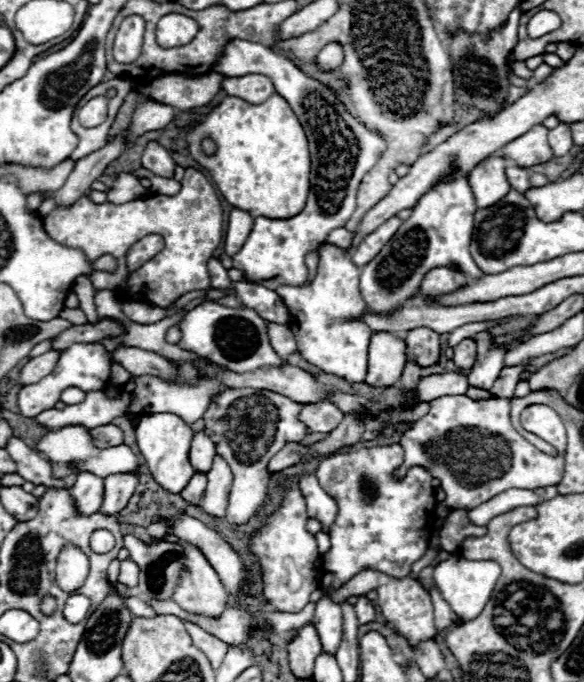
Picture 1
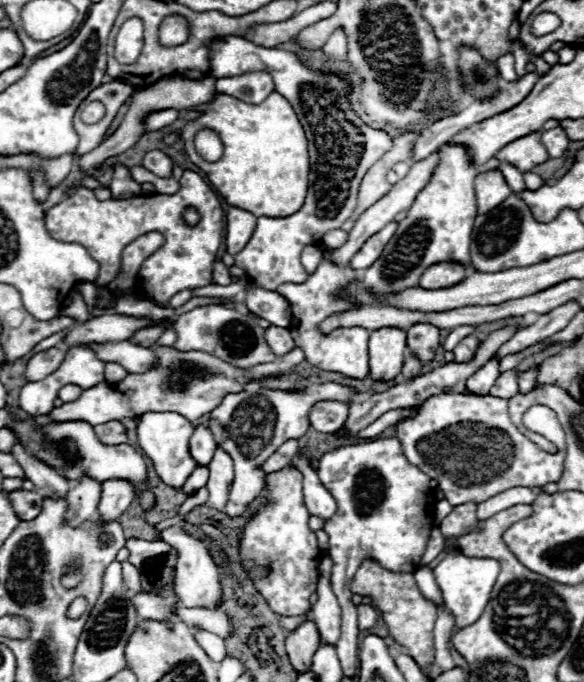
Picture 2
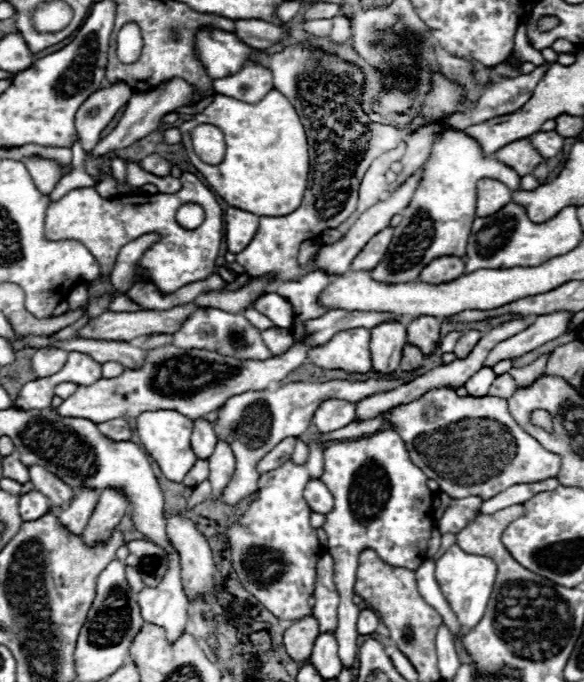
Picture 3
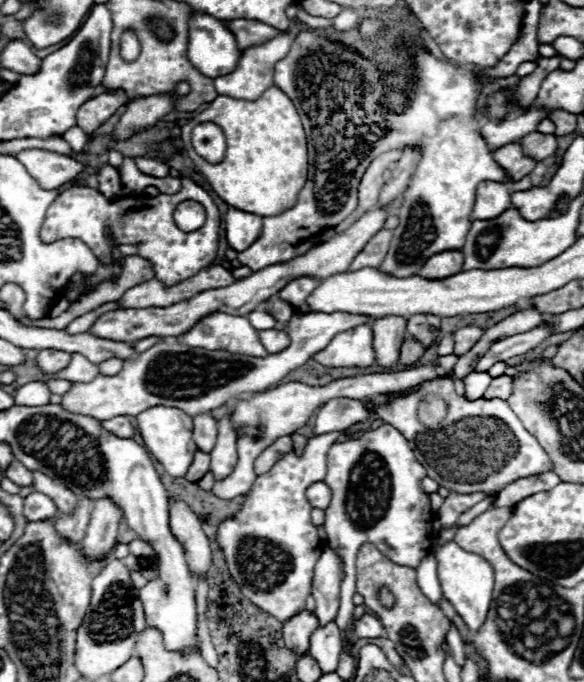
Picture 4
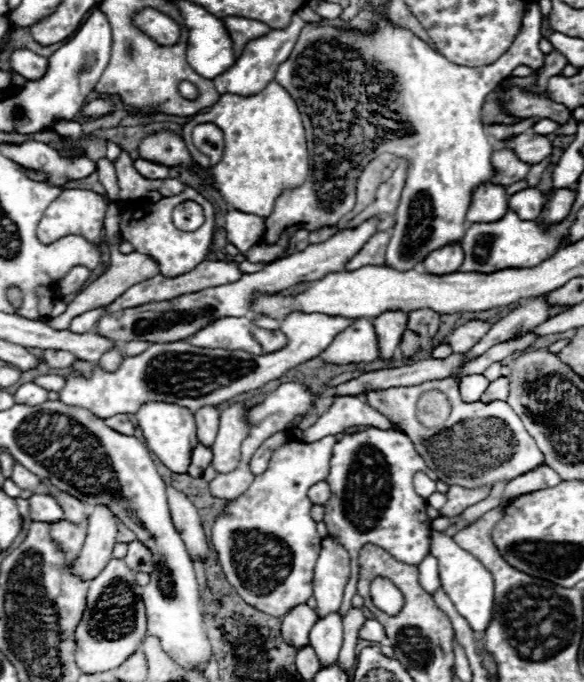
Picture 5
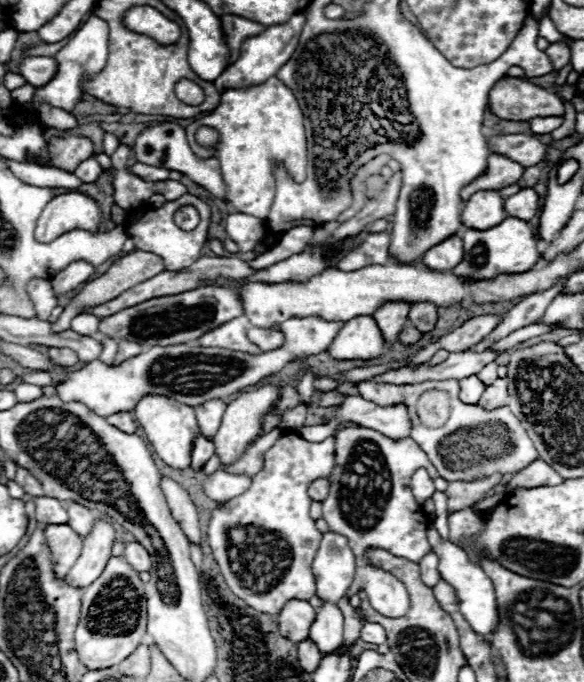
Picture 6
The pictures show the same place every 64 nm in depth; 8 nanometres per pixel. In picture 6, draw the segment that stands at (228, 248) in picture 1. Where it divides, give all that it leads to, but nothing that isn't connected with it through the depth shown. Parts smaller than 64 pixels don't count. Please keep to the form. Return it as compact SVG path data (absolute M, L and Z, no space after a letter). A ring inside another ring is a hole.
M236 212L226 218L226 232L228 232L228 238L232 238L238 244L240 252L248 252L266 234L266 226L264 226L264 220Z

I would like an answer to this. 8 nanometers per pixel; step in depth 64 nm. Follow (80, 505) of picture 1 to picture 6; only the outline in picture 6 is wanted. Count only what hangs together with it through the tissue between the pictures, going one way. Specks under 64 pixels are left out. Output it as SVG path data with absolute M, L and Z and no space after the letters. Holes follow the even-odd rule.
M48 524L44 526L44 538L52 552L56 578L66 578L68 570L80 556L82 538L68 524Z

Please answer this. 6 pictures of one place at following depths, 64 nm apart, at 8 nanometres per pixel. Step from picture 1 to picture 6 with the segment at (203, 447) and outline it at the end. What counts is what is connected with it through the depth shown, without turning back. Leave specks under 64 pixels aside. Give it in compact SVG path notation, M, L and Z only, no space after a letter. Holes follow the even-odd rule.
M216 398L216 400L208 400L208 402L204 402L204 404L200 404L200 406L194 408L202 434L206 434L208 438L214 438L220 422L222 422L226 406L228 404L224 400Z

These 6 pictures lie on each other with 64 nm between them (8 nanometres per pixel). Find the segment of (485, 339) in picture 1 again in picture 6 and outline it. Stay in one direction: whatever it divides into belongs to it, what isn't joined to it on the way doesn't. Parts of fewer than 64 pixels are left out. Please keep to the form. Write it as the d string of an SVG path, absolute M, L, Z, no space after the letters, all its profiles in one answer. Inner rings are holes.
M476 376L460 380L460 400L464 404L476 404L478 398L482 396L482 390L484 390L484 384Z

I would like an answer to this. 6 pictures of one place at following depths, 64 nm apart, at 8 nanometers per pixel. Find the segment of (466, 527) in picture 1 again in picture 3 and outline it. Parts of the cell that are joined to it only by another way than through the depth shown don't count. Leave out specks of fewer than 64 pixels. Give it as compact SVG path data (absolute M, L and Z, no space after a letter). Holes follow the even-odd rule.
M478 496L454 500L454 506L448 508L444 512L444 516L438 520L438 530L442 534L444 532L458 534L458 530L462 530L470 520L476 518L476 510L480 508L480 504L482 504L482 498L478 498Z

